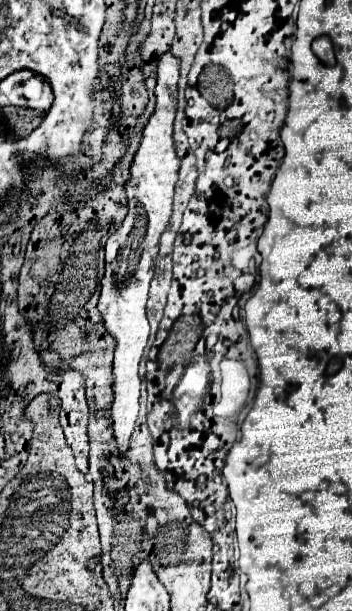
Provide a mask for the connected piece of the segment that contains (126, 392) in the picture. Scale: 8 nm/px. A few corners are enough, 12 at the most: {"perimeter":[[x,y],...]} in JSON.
{"perimeter":[[179,59],[157,65],[155,113],[105,243],[99,311],[117,341],[113,429],[127,455],[159,237],[181,159]]}

